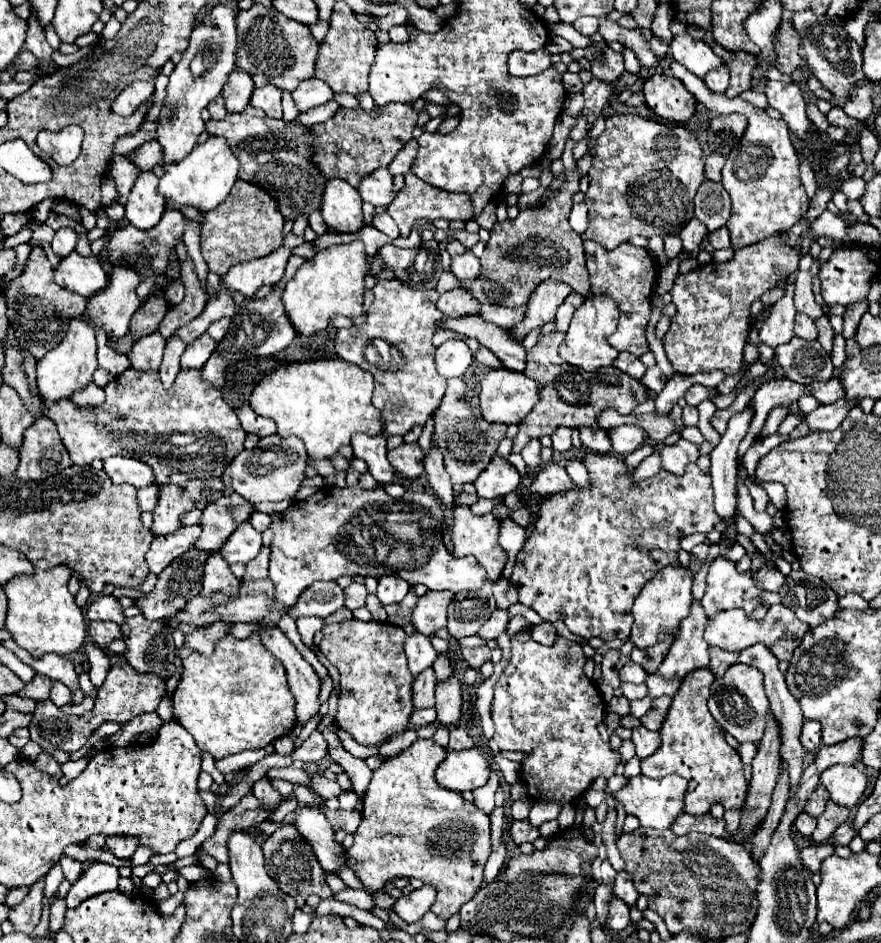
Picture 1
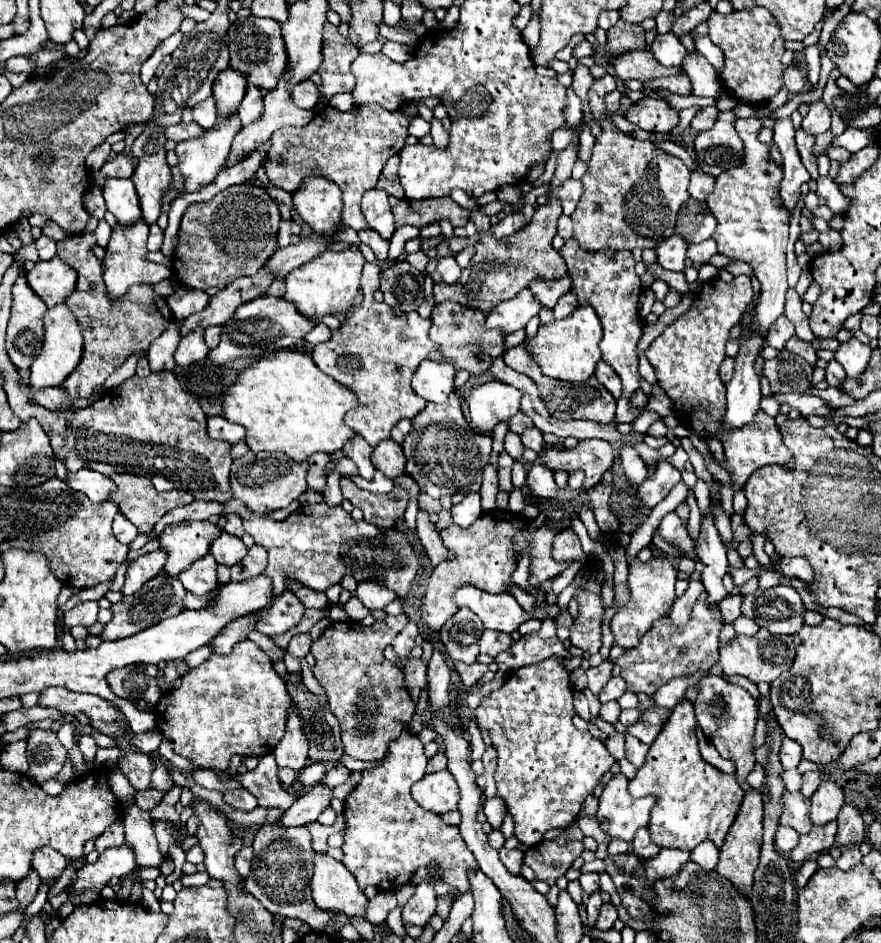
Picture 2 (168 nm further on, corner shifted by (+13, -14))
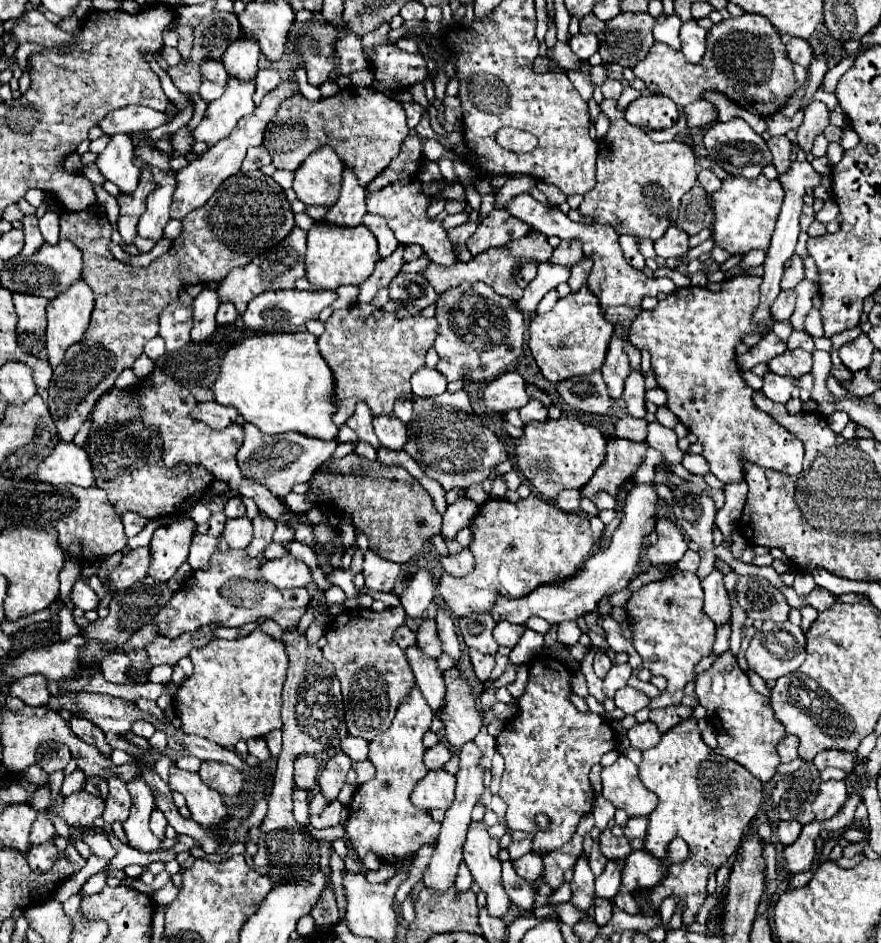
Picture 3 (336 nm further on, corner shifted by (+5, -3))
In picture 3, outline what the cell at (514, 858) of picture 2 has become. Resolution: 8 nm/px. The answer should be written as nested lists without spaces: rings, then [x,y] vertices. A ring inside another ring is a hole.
[[[526,853],[524,857],[520,857],[520,859],[514,863],[516,873],[518,873],[522,879],[530,881],[530,883],[534,883],[534,881],[540,879],[542,867],[544,867],[544,865],[542,865],[542,859],[538,859],[538,855],[534,855],[534,853]]]

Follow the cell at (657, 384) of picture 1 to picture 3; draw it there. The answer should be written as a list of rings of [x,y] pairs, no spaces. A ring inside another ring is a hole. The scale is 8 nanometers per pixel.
[[[632,371],[628,373],[626,381],[624,381],[624,401],[626,401],[626,409],[632,417],[640,417],[644,419],[646,417],[646,399],[644,399],[644,377],[640,371]]]

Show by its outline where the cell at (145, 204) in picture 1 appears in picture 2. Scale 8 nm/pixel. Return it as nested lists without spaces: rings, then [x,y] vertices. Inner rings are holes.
[[[108,178],[102,192],[108,210],[116,216],[116,222],[120,226],[132,226],[138,220],[142,220],[142,208],[134,182]]]

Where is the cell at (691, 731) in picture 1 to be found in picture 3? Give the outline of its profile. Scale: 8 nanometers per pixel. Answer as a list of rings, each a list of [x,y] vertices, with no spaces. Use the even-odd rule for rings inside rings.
[[[688,719],[670,733],[664,733],[658,747],[646,749],[638,765],[642,785],[658,797],[656,809],[648,815],[644,851],[664,859],[672,839],[680,837],[690,849],[690,857],[668,867],[666,879],[644,893],[652,909],[660,909],[662,901],[676,897],[682,903],[682,925],[696,923],[696,915],[708,897],[708,877],[714,875],[724,861],[736,851],[742,835],[754,821],[762,805],[762,783],[742,765],[716,755],[700,737],[696,719]]]

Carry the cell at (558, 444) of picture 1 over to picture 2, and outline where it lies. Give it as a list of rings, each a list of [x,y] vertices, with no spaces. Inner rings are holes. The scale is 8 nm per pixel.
[[[538,428],[526,430],[526,432],[522,434],[522,442],[524,442],[526,448],[530,448],[530,450],[534,450],[534,452],[538,452],[540,448],[546,448],[546,444],[544,444],[544,440],[542,440],[542,432],[540,432]]]

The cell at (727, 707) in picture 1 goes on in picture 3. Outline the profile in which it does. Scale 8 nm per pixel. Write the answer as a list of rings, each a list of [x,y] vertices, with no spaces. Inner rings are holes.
[[[730,649],[718,655],[712,667],[696,679],[696,693],[700,705],[706,709],[708,723],[714,727],[718,737],[718,747],[714,751],[740,763],[762,783],[770,781],[780,763],[776,745],[786,735],[786,731],[782,731],[782,725],[774,719],[774,713],[766,703],[768,697],[752,689],[746,673],[738,667],[738,661]]]

